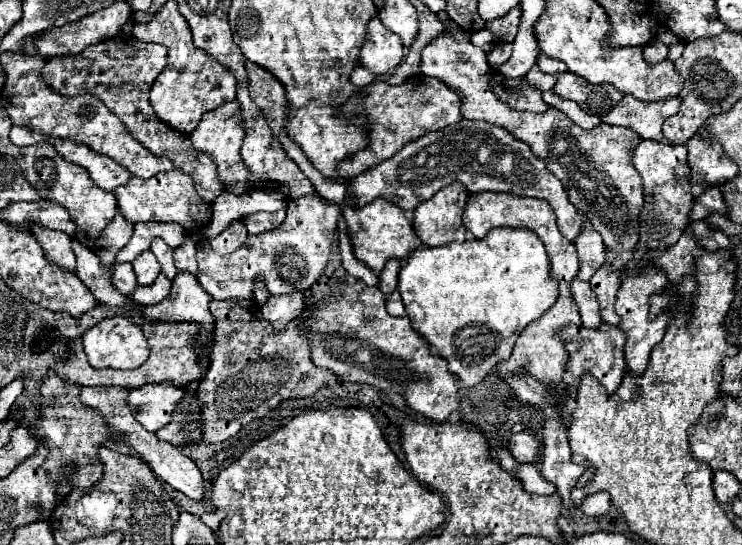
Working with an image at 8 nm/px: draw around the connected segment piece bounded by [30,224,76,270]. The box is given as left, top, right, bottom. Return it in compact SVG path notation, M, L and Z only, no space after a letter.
M32 224L32 234L36 236L36 240L42 244L42 248L46 250L46 256L50 262L56 262L60 268L64 270L74 270L76 268L76 258L74 252L70 248L70 236L64 232L56 232L38 224Z

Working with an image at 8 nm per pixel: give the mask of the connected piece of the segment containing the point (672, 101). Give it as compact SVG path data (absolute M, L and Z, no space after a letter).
M624 96L622 102L602 116L602 122L612 126L632 128L644 140L664 140L662 124L674 116L680 108L680 98L668 98L666 102L640 102L632 96Z

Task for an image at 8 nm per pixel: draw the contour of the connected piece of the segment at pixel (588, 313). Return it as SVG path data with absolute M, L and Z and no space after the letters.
M574 280L572 282L572 294L574 294L574 300L576 300L578 308L580 308L582 324L586 328L596 328L602 322L602 318L600 318L598 300L596 300L596 294L592 292L592 288L590 288L590 282Z

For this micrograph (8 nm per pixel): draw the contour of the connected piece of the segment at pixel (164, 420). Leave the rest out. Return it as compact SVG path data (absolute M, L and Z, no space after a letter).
M172 382L160 384L146 384L142 388L130 390L128 402L136 420L150 432L170 424L172 412L176 410L178 402L182 402L184 388L174 386Z

